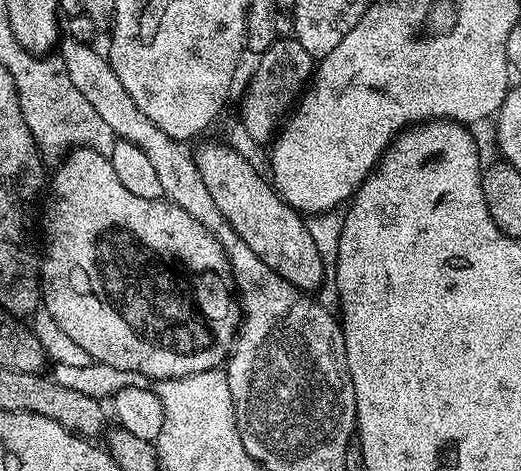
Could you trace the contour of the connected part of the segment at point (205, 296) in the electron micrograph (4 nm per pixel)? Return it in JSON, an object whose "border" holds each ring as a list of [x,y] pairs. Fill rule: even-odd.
{"border":[[[72,149],[58,163],[59,168],[55,177],[50,177],[49,192],[51,188],[51,200],[55,208],[47,212],[47,253],[41,256],[41,304],[47,313],[89,354],[96,364],[105,366],[117,366],[117,370],[129,370],[138,372],[148,381],[180,380],[193,374],[201,374],[205,370],[219,368],[231,354],[231,346],[236,332],[239,331],[241,309],[238,299],[233,295],[233,281],[231,267],[227,261],[227,255],[221,250],[217,238],[197,222],[197,218],[189,218],[181,206],[171,203],[164,198],[162,200],[150,200],[149,198],[137,198],[130,190],[125,190],[121,182],[117,182],[117,174],[113,171],[110,159],[102,156],[97,151],[87,149]]]}

